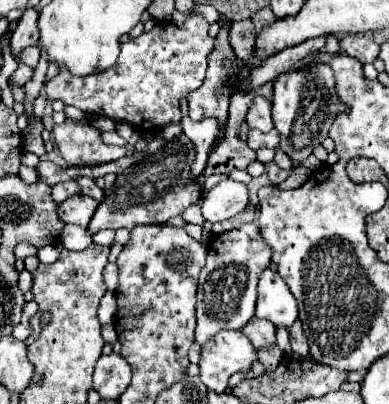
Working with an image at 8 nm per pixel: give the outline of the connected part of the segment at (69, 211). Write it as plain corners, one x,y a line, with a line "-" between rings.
75,194
67,198
63,204
59,204
59,216
65,224
79,224
87,228
91,214
95,214
95,206
99,206
95,198
85,196
85,194

